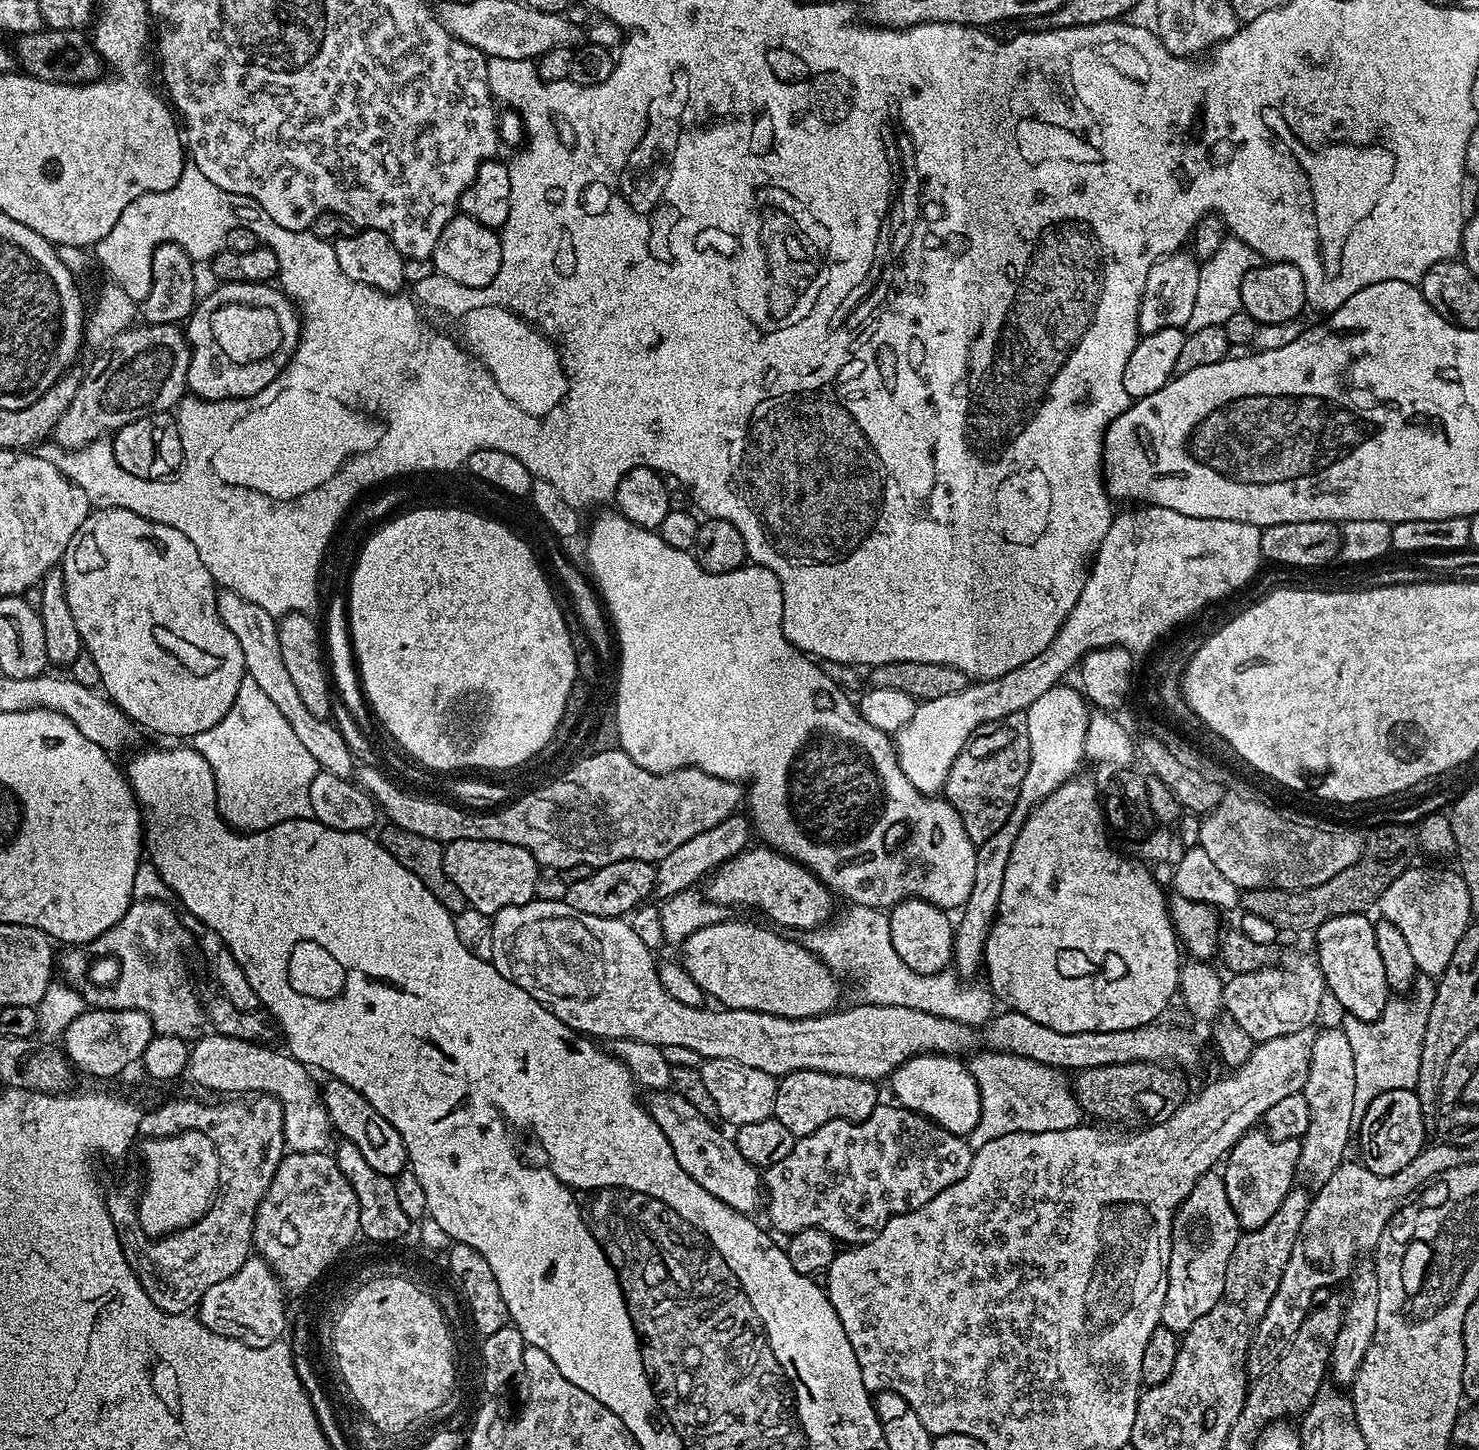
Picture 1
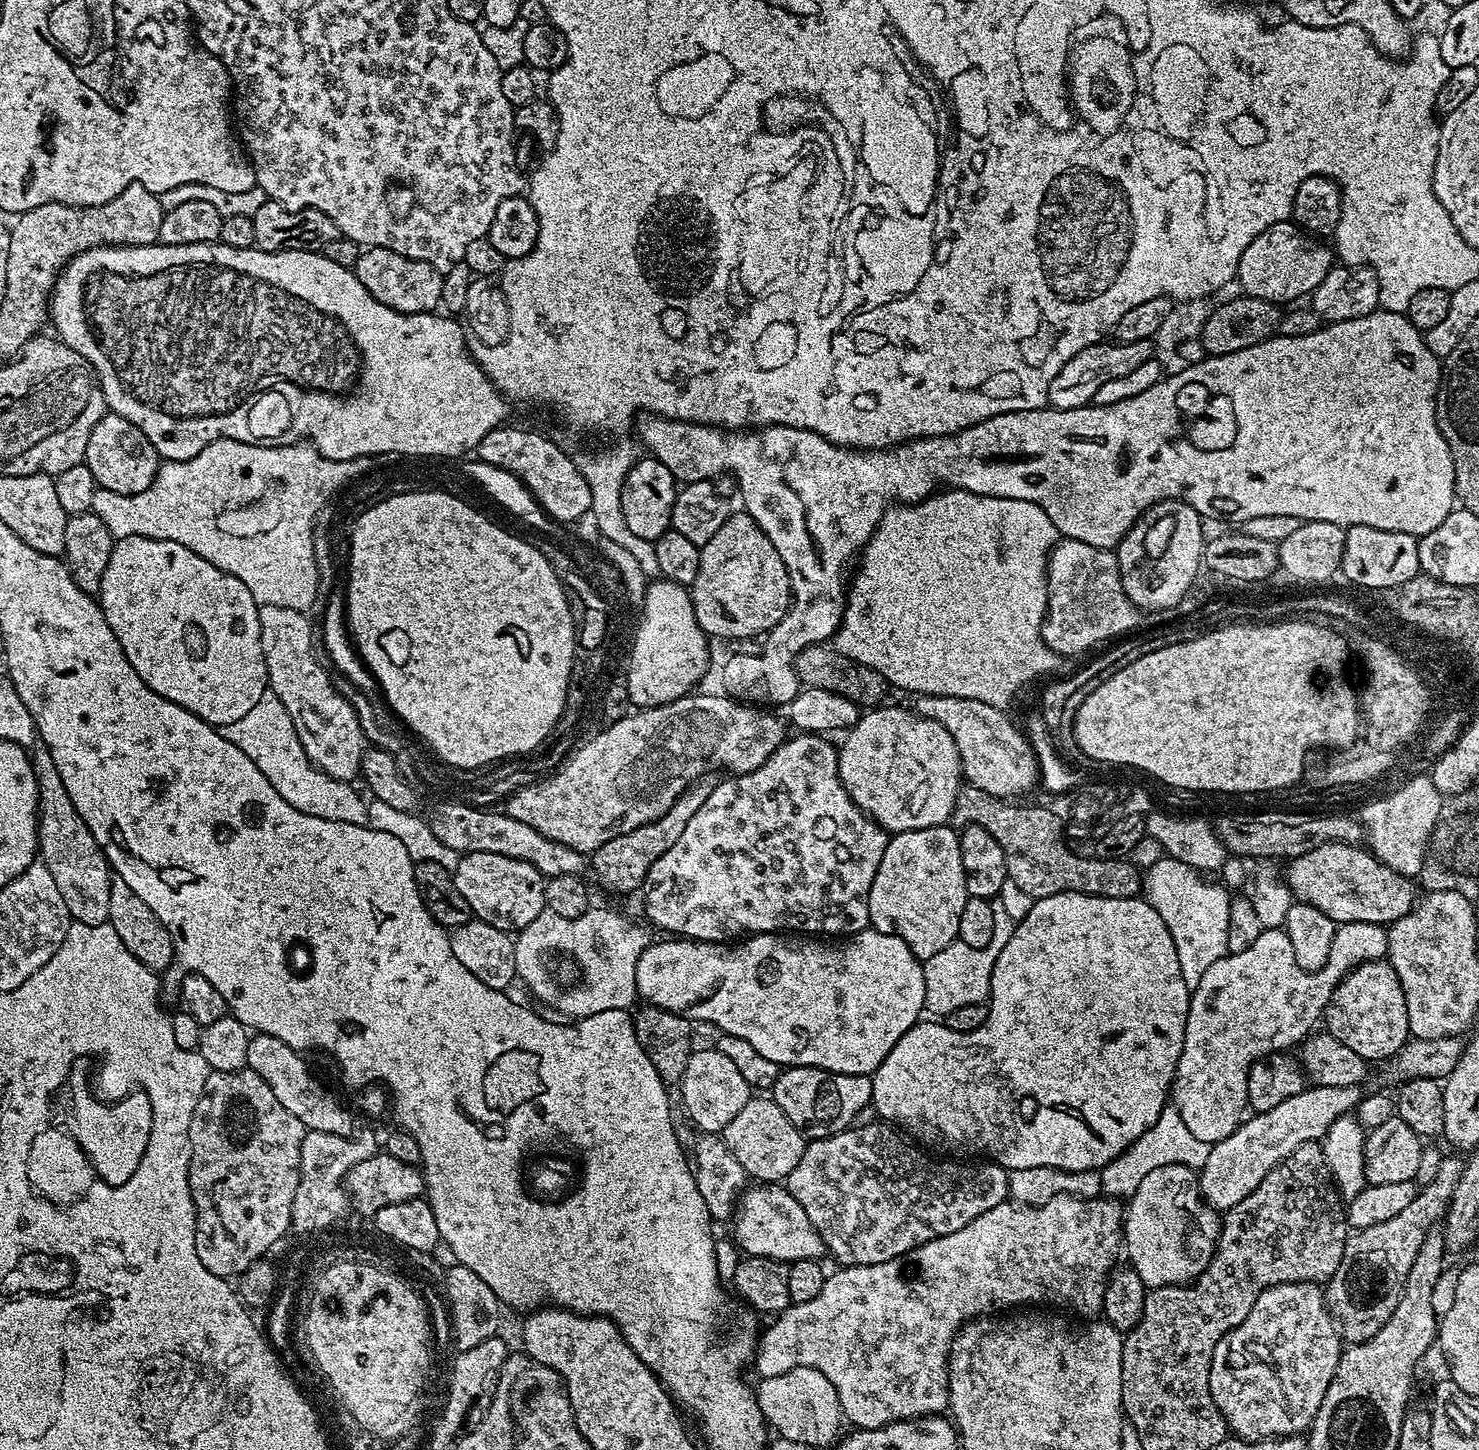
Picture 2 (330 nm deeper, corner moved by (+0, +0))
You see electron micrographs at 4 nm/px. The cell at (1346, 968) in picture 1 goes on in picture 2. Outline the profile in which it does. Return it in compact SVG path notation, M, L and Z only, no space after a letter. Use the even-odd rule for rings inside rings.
M1387 959L1371 960L1347 972L1334 990L1326 1009L1326 1031L1338 1042L1350 1046L1364 1060L1387 1061L1407 1044L1410 1033L1407 1022L1406 998L1398 974Z

